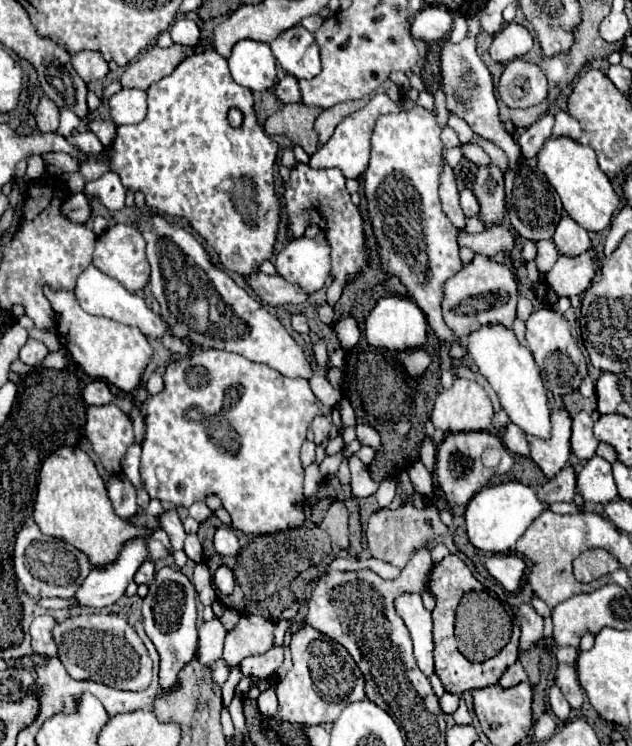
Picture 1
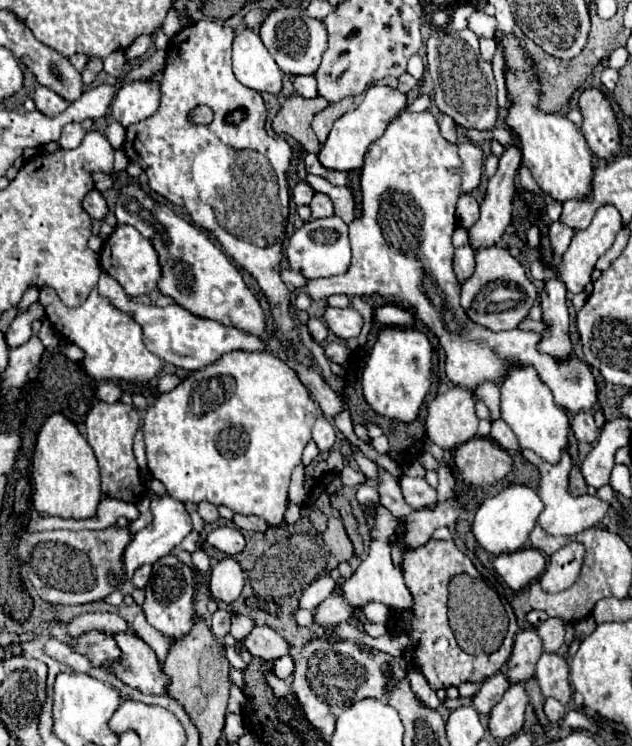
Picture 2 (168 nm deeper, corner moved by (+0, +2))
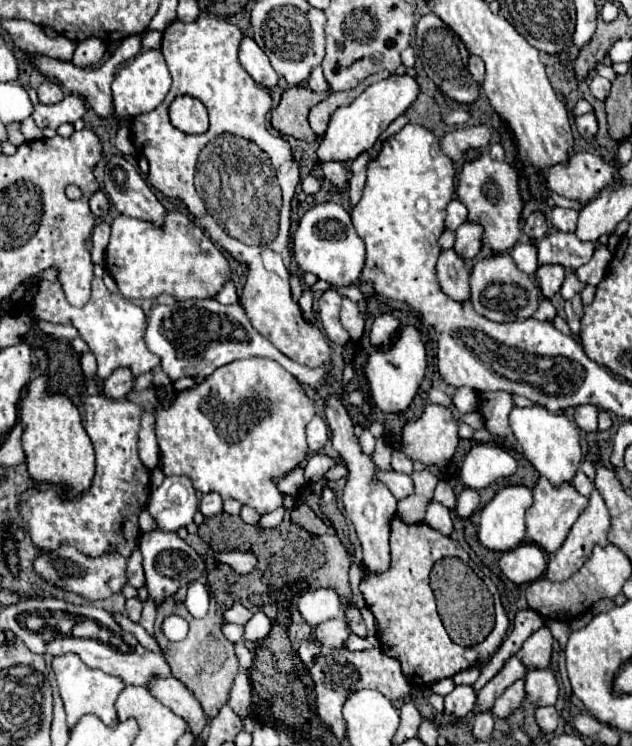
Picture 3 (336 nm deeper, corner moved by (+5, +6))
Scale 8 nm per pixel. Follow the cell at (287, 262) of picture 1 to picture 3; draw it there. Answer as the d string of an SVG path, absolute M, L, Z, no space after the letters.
M335 202L317 204L305 212L293 234L293 250L303 272L311 272L333 286L357 284L365 264L365 244L357 236L349 212Z

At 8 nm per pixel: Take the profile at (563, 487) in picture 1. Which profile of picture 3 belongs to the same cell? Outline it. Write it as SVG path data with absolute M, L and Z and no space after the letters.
M577 472L577 476L573 478L573 486L575 486L575 490L579 492L579 494L583 494L583 496L591 496L591 492L593 492L593 482L583 474L583 472Z

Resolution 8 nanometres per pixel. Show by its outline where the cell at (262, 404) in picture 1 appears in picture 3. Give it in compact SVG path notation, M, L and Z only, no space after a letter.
M245 358L217 368L197 388L179 392L175 402L157 412L157 442L161 450L161 470L165 476L189 476L201 494L217 492L223 500L235 498L255 508L259 514L281 506L283 494L275 482L297 468L307 458L305 426L315 416L315 406L299 380L281 364L269 358Z

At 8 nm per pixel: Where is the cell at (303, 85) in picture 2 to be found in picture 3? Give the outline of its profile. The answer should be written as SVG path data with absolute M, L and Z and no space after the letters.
M319 66L311 72L311 76L309 76L309 80L307 80L307 86L309 86L311 90L315 90L315 92L319 92L319 90L329 90L329 88L327 88L327 80L323 78L323 72L321 72Z

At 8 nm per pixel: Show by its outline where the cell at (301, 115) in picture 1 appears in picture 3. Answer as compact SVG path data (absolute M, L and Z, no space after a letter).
M295 86L283 92L279 106L271 112L273 128L283 136L293 136L305 142L315 142L317 136L307 122L309 110L325 100L329 92L313 92L305 86Z

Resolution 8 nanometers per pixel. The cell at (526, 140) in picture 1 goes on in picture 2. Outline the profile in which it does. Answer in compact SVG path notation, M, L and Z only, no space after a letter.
M508 146L500 158L500 166L498 166L498 172L490 178L488 182L488 190L486 190L486 198L480 206L480 220L468 230L468 236L470 236L470 246L476 250L476 248L484 248L484 246L494 246L502 234L506 232L506 228L510 226L510 218L512 218L512 198L514 198L514 192L516 192L516 186L514 186L514 174L516 170L520 168L522 164L522 152L520 152L520 146Z

